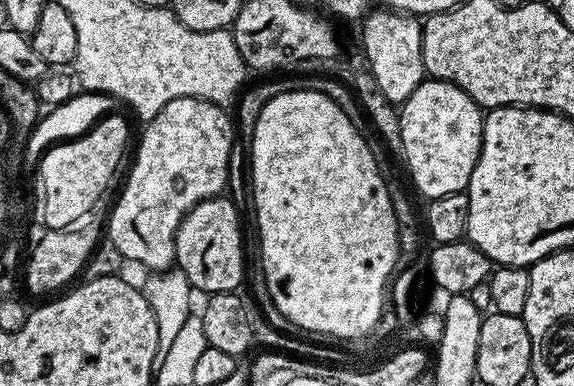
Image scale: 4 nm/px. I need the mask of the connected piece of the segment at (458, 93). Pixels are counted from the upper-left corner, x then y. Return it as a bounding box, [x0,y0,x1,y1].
[398,78,484,201]

